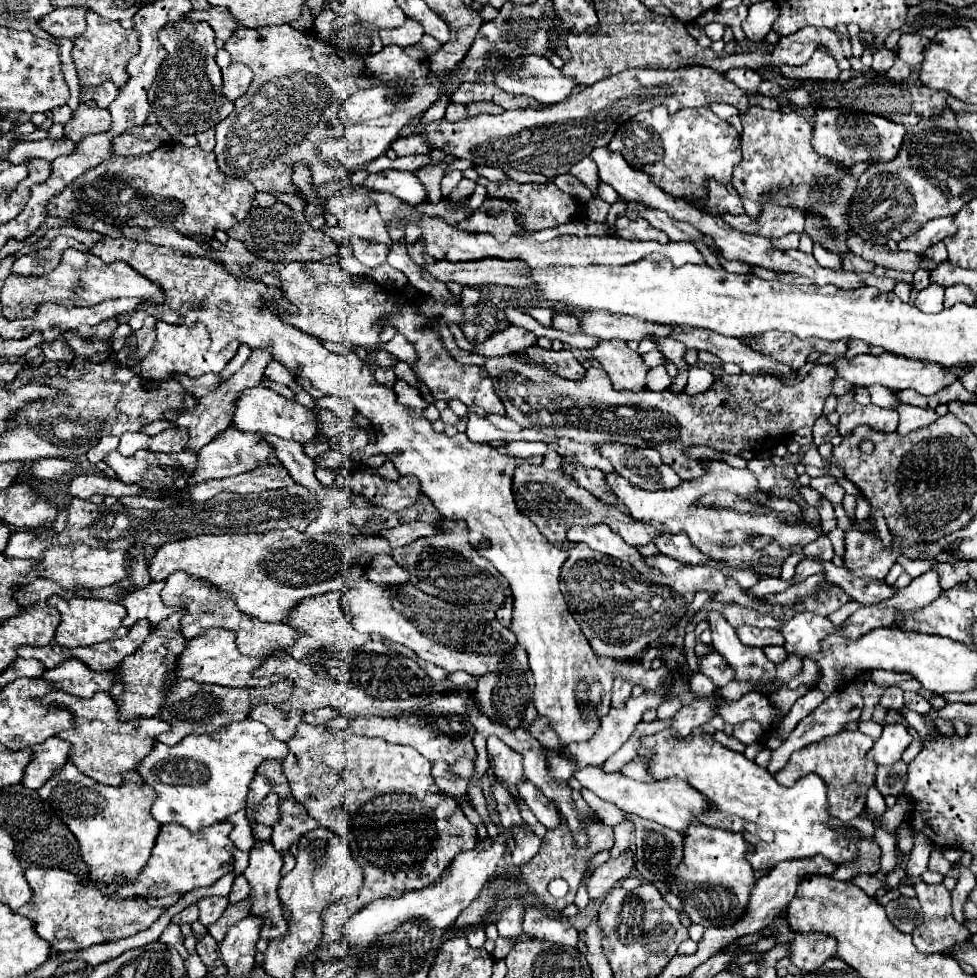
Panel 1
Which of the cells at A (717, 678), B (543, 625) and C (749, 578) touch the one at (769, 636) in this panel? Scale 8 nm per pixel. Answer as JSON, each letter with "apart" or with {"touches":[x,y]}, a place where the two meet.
{"A":"apart","B":"apart","C":"apart"}

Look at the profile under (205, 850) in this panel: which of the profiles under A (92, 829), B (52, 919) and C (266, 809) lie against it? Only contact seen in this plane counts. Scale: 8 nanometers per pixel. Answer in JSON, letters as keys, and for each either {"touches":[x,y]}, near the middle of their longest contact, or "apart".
{"A":{"touches":[147,859]},"B":{"touches":[129,897]},"C":"apart"}

